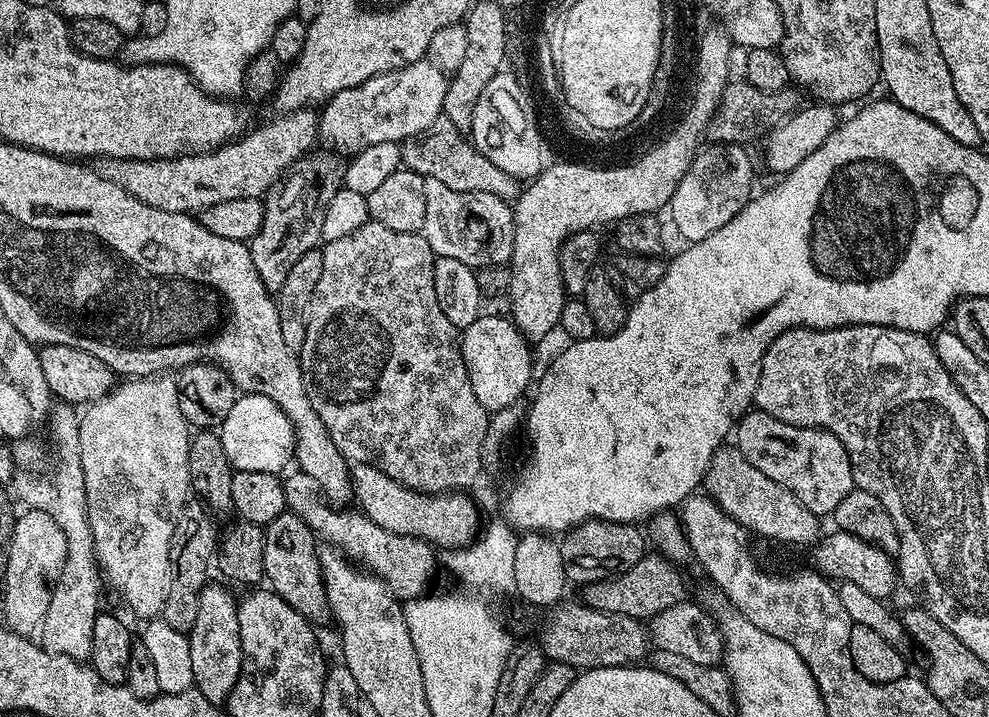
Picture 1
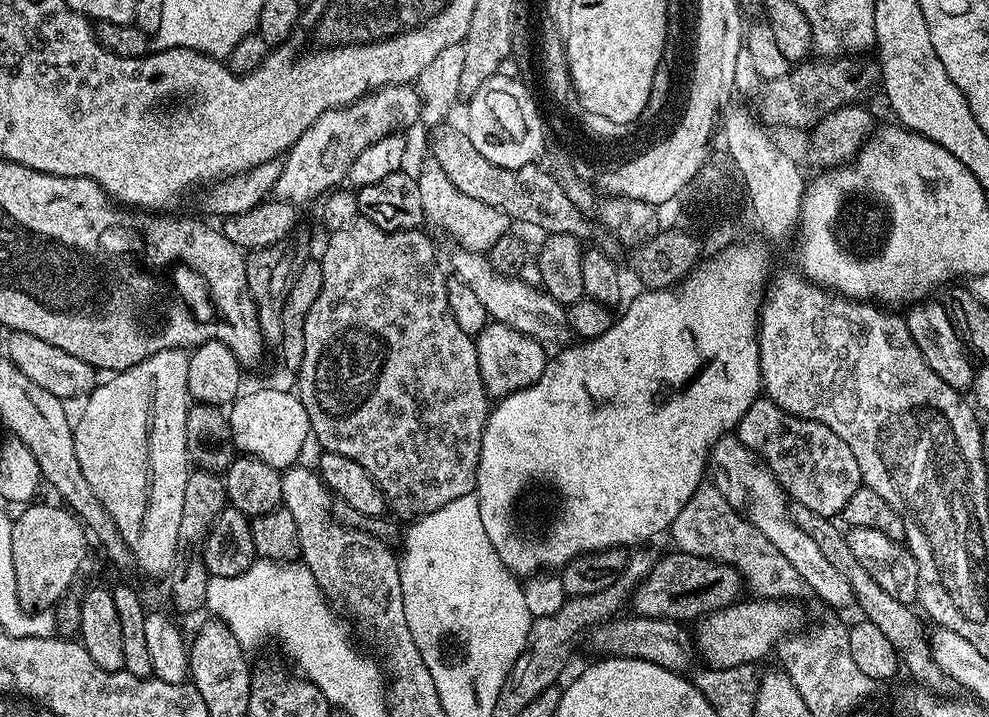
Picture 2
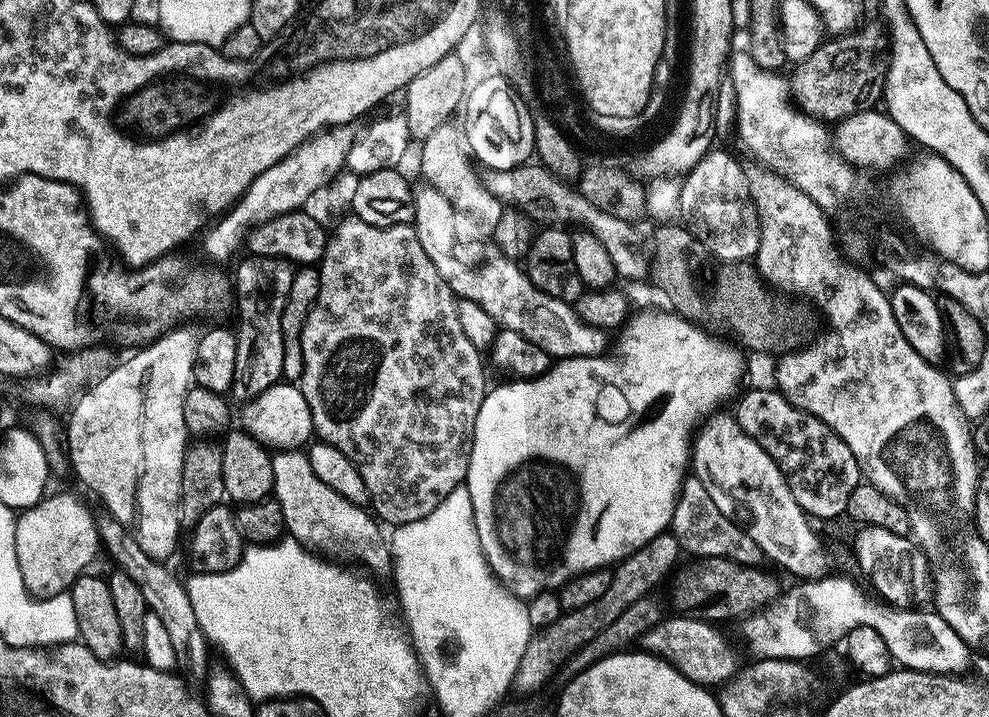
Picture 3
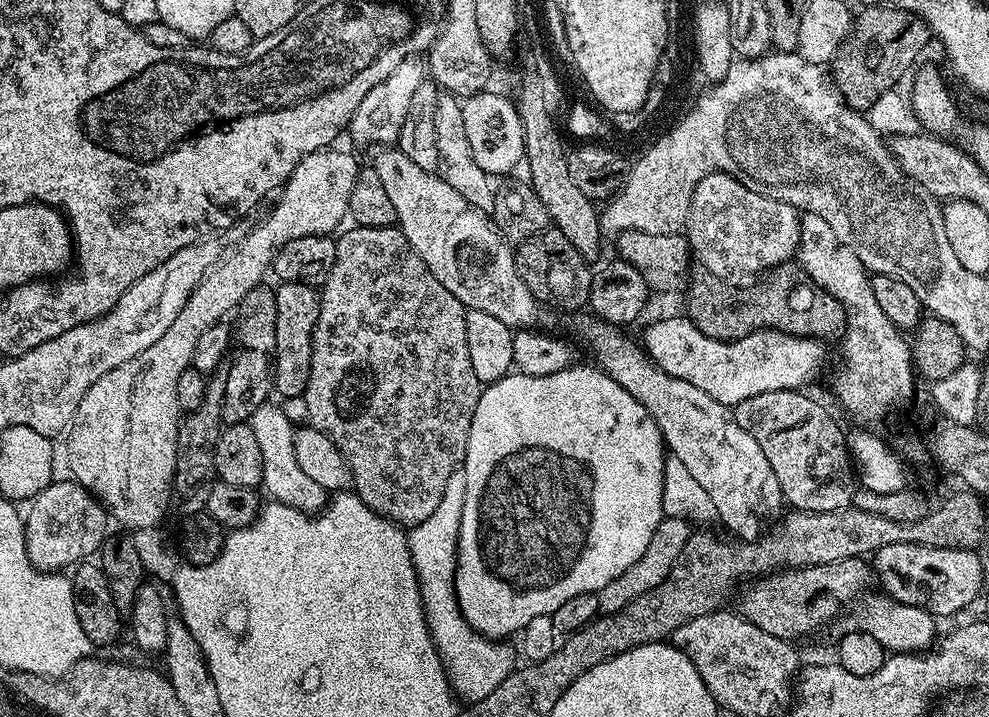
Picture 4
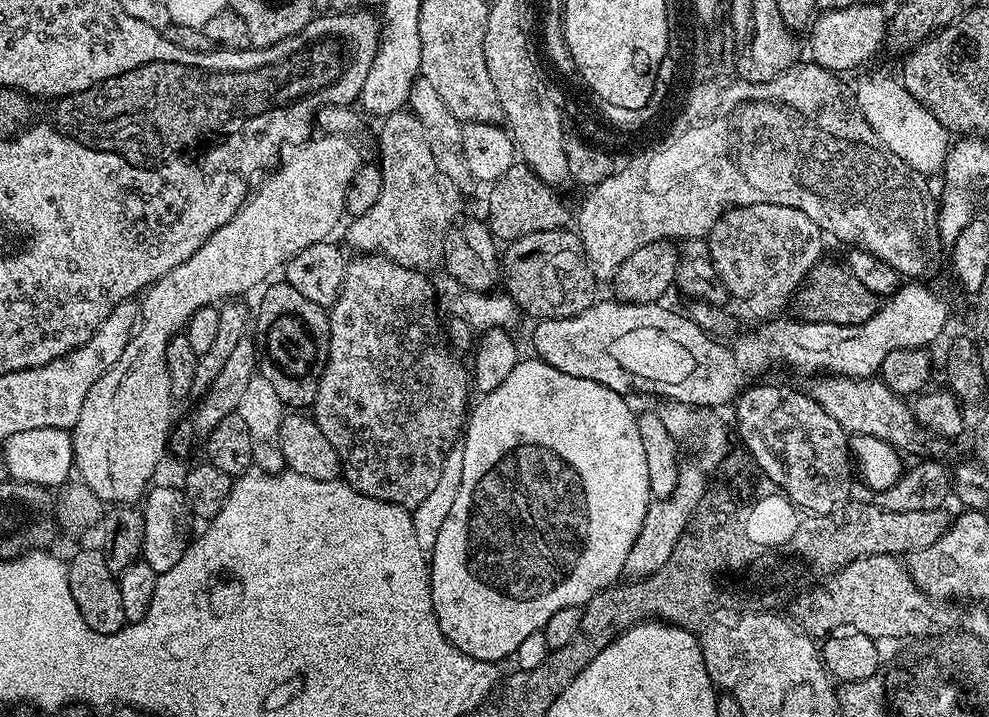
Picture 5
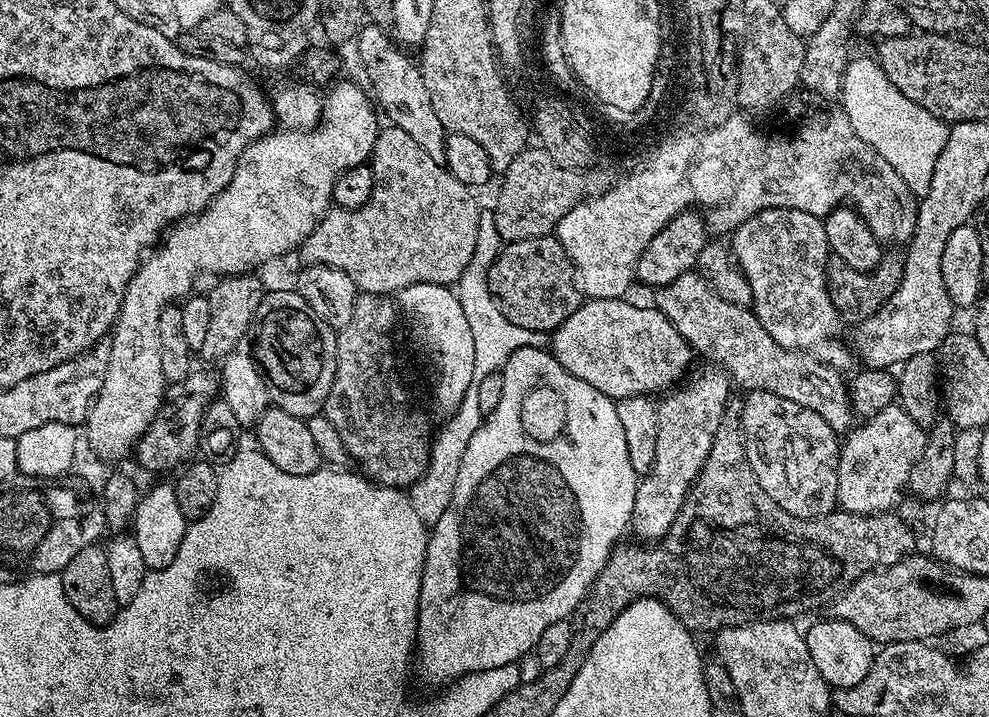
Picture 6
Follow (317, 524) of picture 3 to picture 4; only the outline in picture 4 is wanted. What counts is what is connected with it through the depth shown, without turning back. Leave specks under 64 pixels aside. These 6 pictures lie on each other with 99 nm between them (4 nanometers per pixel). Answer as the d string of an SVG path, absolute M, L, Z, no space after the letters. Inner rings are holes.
M265 402L254 410L250 421L254 430L254 439L262 453L262 488L268 491L273 501L297 508L299 512L315 514L328 503L330 493L318 482L314 482L298 466L298 458L294 458L294 423L286 416L279 403Z

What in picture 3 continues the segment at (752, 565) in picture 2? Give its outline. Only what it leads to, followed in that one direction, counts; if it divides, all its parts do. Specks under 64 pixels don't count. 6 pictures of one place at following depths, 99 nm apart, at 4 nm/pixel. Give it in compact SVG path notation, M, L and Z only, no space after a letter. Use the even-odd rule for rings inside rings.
M688 474L684 477L684 485L680 487L680 495L676 498L676 509L670 525L672 535L678 538L681 549L685 553L693 552L699 558L723 556L725 560L733 560L739 564L759 565L762 553L757 548L754 538L746 534L744 529L714 506L714 498L706 494L706 486L698 482L698 478Z

